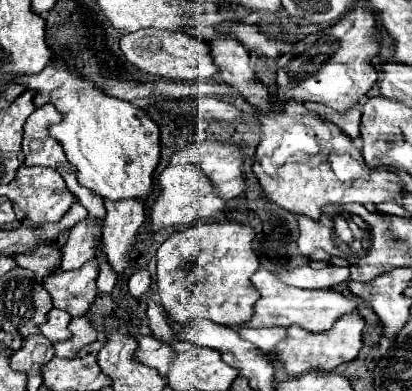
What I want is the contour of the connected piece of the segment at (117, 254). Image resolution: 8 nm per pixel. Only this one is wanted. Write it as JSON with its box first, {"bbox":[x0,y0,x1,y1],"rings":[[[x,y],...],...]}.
{"bbox":[103,199,145,273],"rings":[[[139,199],[127,201],[103,201],[107,217],[103,223],[103,253],[109,259],[113,271],[121,273],[133,257],[129,255],[139,227],[145,221],[145,205]]]}

